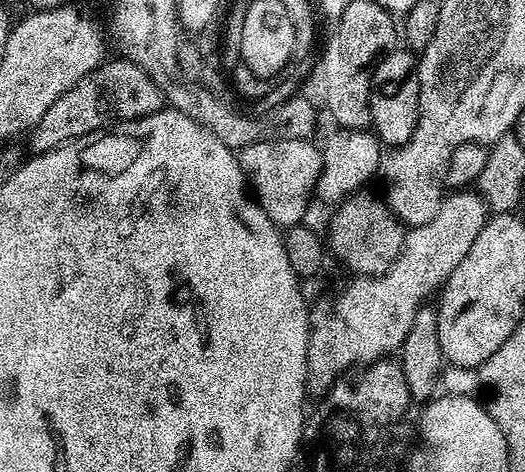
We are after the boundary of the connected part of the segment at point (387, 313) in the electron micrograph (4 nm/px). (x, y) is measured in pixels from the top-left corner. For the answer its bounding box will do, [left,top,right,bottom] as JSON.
[306,190,488,394]

